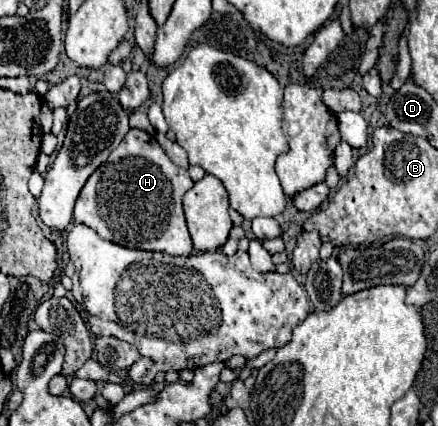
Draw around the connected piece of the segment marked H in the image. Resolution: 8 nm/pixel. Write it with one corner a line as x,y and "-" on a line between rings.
130,130
84,184
74,206
74,218
108,242
188,258
192,240
182,212
182,196
192,186
188,170
176,166
154,136
144,130

